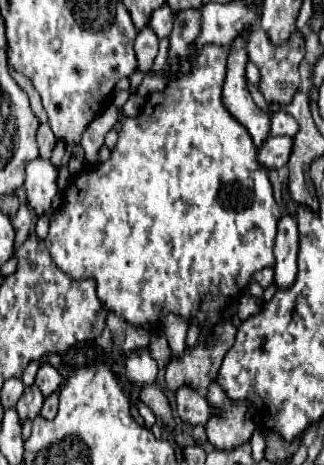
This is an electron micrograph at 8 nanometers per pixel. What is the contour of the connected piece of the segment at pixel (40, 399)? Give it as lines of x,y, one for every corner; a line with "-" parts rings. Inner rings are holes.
30,386
30,388
24,388
24,394
22,398
18,400
16,404
16,412
18,412
18,418
20,418
20,424
24,424
28,418
34,420
38,414
40,414
40,408
44,404
44,396
42,392
38,390
38,386

